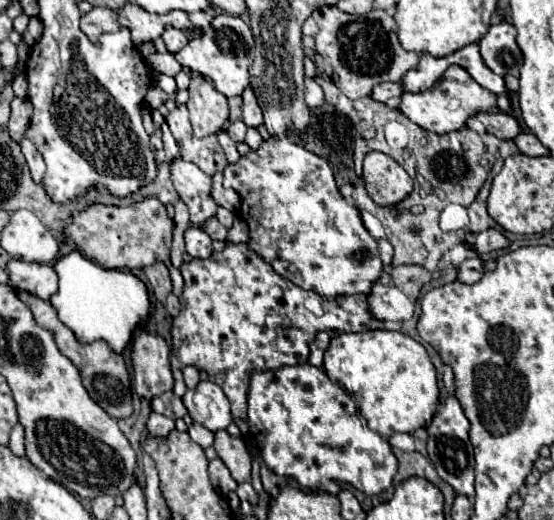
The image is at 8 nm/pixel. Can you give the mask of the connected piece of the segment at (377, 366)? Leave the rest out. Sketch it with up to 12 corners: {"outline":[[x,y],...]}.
{"outline":[[386,329],[340,333],[324,369],[382,437],[432,421],[426,349]]}

